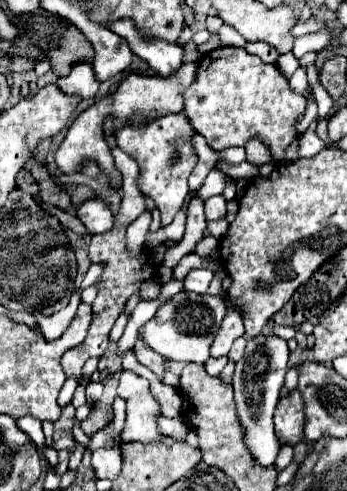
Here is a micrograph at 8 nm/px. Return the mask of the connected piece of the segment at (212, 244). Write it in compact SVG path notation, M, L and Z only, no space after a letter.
M208 236L208 238L202 238L200 240L200 244L196 244L196 248L194 248L194 252L196 254L200 254L202 257L210 256L212 252L214 252L214 248L218 246L218 240L216 238L212 238L212 236Z

